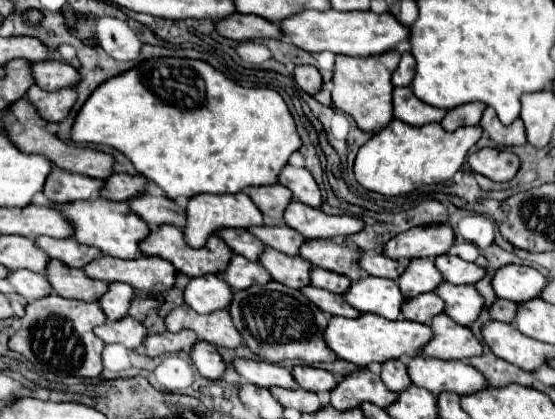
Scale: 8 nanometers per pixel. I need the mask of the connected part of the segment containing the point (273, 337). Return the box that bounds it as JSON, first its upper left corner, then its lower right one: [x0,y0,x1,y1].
[227,280,337,364]

